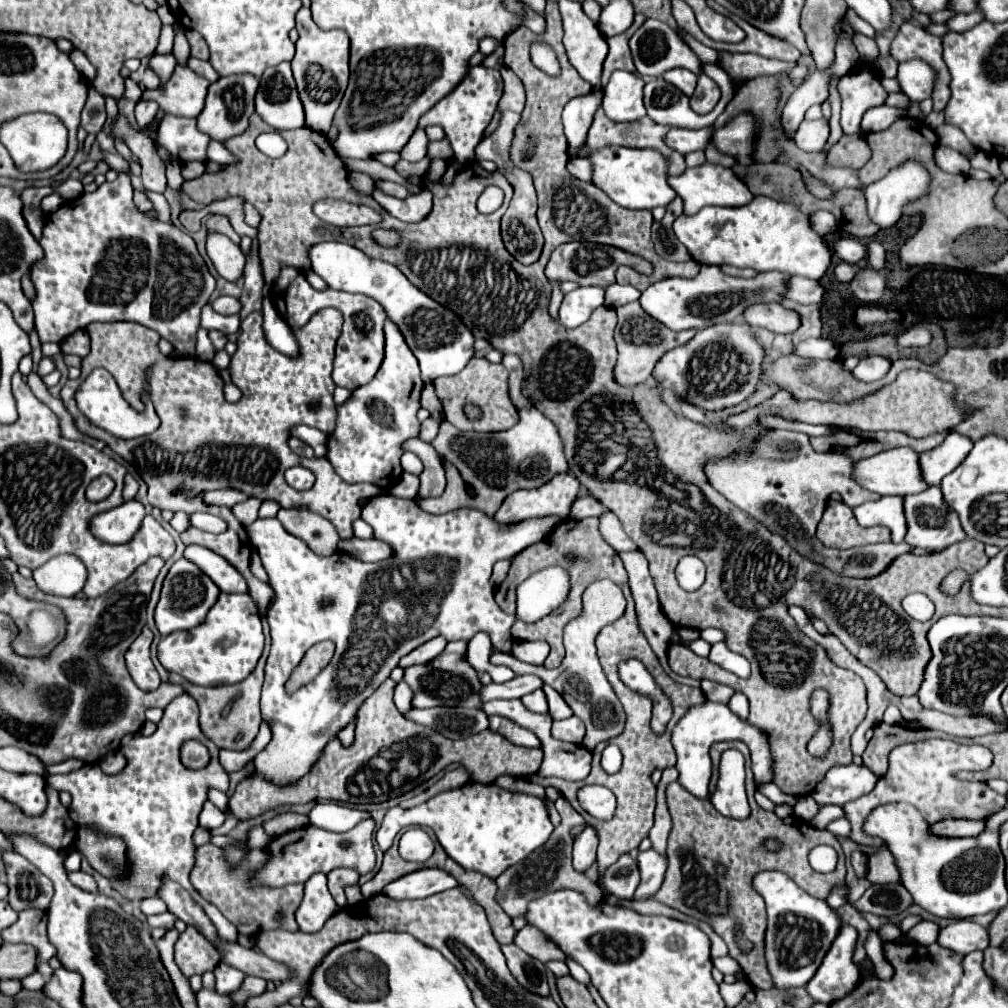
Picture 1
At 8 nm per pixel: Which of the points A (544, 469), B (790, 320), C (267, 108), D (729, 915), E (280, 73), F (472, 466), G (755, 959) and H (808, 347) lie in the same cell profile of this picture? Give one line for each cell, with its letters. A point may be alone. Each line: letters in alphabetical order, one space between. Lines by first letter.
A F
B
C E
D G
H

